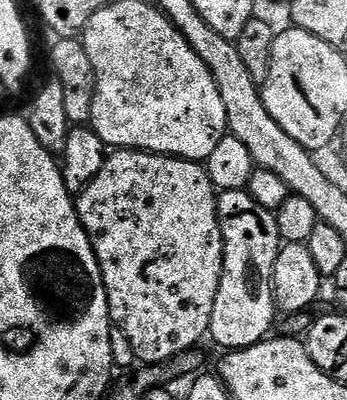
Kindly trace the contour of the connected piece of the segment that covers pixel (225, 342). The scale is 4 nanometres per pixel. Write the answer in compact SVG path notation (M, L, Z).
M247 190L219 192L216 212L224 238L224 268L220 274L218 297L210 317L210 339L223 349L249 347L269 338L272 322L278 316L272 295L272 274L282 246L273 212L268 211Z

